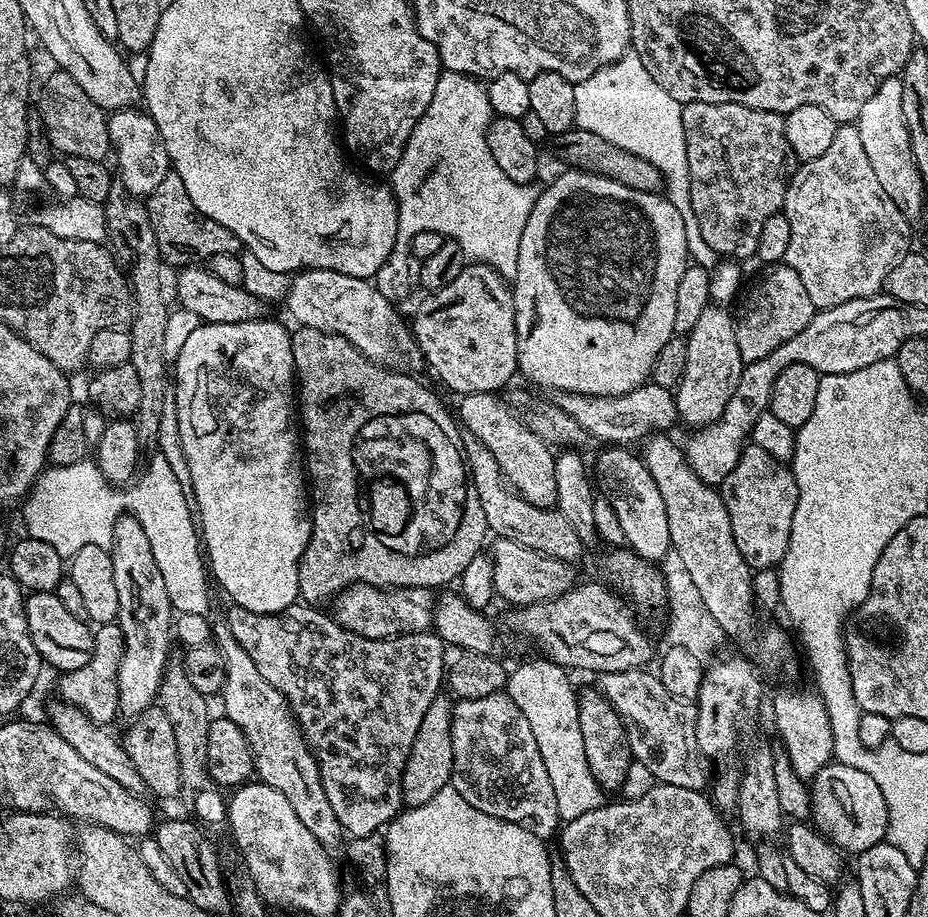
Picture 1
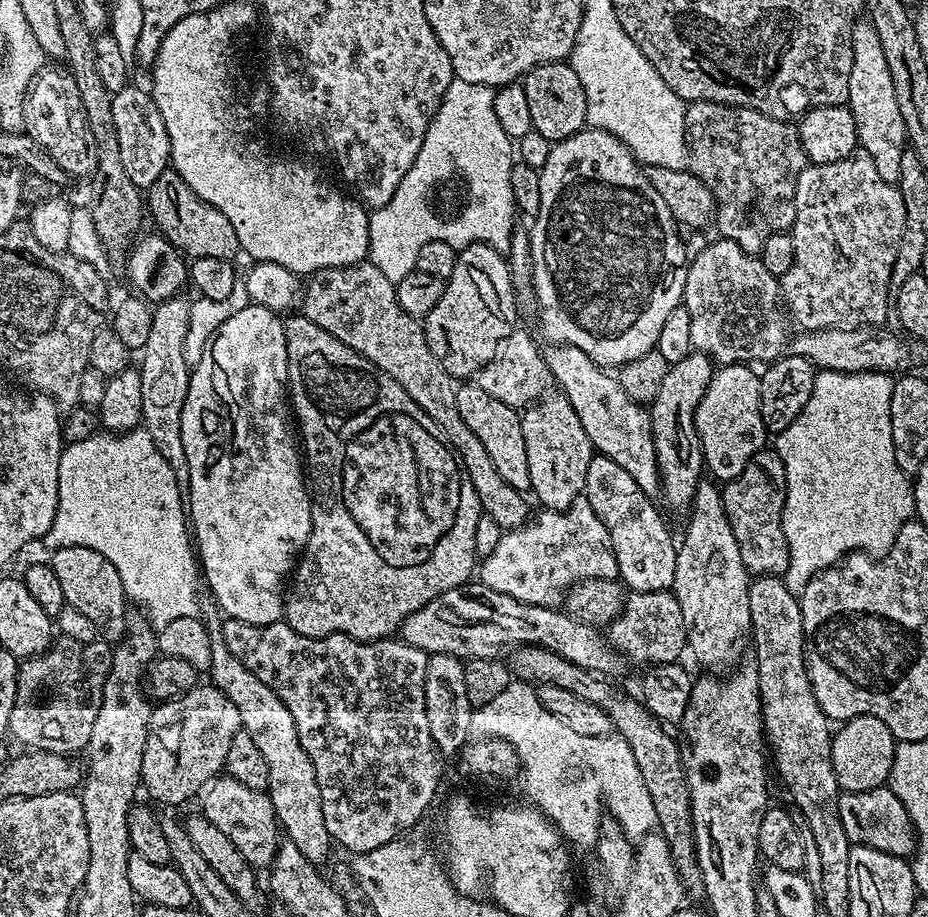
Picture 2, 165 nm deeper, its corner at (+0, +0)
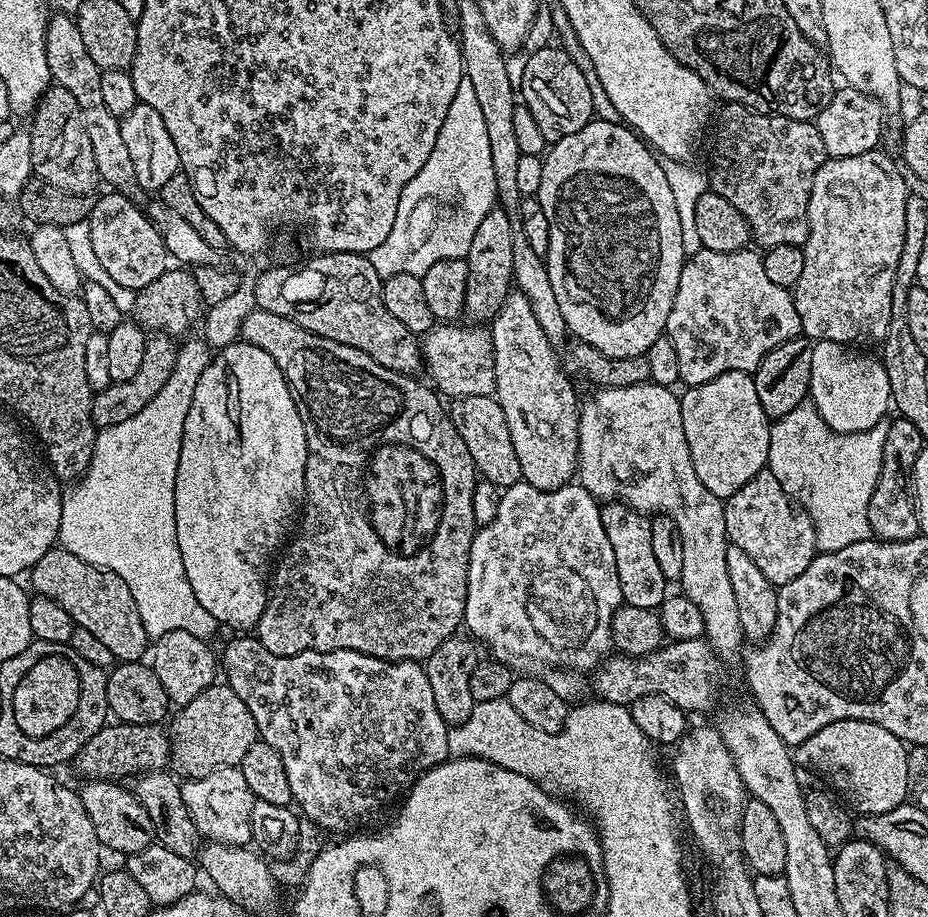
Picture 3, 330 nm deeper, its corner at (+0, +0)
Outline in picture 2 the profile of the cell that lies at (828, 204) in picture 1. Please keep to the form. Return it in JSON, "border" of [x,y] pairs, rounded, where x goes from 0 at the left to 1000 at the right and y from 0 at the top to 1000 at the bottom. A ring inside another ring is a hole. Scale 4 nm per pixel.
{"border":[[[930,164],[893,179],[872,178],[858,200],[858,237],[851,250],[856,264],[856,290],[839,302],[844,330],[863,359],[948,356],[956,350],[956,318],[968,264],[976,242],[976,225],[966,201],[956,201],[946,191],[942,177]]]}

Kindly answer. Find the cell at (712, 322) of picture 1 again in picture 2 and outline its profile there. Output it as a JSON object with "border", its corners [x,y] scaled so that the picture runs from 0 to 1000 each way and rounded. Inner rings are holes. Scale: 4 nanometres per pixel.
{"border":[[[749,382],[742,384],[739,390],[735,390],[735,395],[721,400],[709,425],[709,434],[705,434],[700,443],[707,503],[711,514],[711,535],[714,544],[720,544],[721,552],[735,561],[746,553],[749,534],[761,515],[750,468],[750,448],[752,438],[756,438],[756,430],[761,430],[765,421],[768,405],[768,394],[759,385]]]}

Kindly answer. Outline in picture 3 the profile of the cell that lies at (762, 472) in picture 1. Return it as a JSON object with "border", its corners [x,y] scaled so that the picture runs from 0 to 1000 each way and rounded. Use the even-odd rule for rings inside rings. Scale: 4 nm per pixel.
{"border":[[[832,515],[813,517],[800,534],[779,549],[784,592],[803,602],[832,638],[839,639],[860,630],[881,605],[875,566],[845,538],[843,530],[838,530],[838,521],[834,521]]]}

